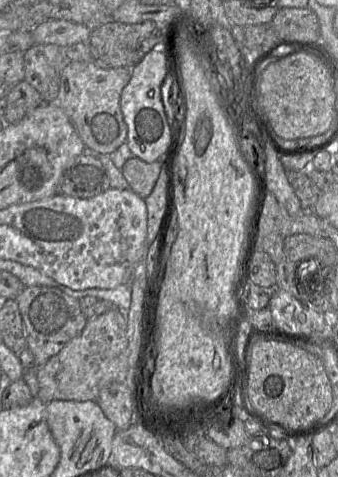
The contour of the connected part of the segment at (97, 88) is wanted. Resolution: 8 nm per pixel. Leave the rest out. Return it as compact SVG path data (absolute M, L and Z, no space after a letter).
M67 61L61 72L58 105L66 113L85 147L98 154L111 154L127 140L120 96L131 79L131 68L101 68L91 61Z

